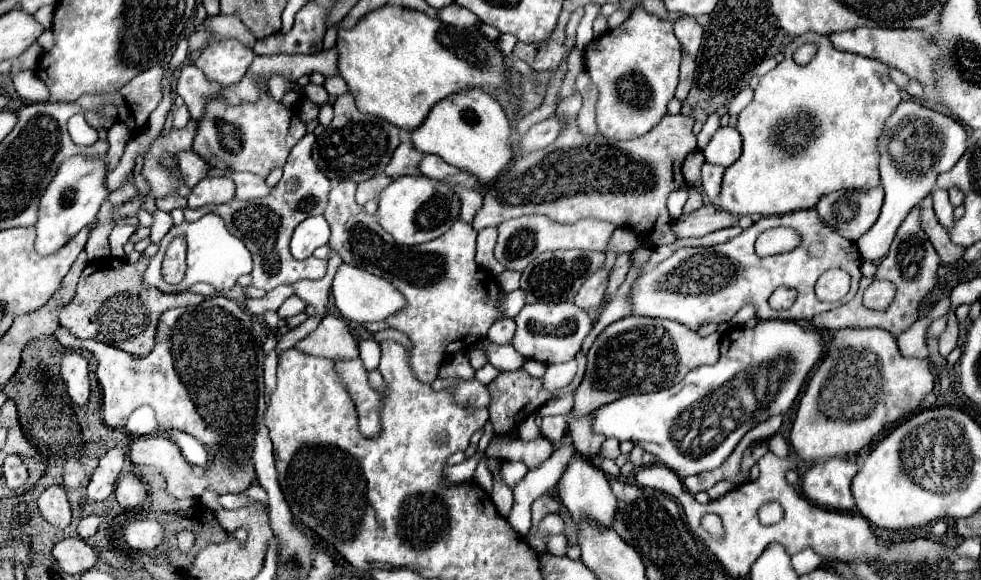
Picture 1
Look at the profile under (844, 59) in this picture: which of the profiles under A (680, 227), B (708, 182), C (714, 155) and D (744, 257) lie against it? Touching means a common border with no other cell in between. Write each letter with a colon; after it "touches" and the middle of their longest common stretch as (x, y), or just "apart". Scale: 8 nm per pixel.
A: touches (727, 211)
B: touches (720, 186)
C: touches (741, 150)
D: touches (787, 213)

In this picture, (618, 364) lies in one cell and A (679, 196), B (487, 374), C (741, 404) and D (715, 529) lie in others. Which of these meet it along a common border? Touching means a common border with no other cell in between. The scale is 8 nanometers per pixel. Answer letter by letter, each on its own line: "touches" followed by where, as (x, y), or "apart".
A: apart
B: apart
C: touches (695, 368)
D: apart

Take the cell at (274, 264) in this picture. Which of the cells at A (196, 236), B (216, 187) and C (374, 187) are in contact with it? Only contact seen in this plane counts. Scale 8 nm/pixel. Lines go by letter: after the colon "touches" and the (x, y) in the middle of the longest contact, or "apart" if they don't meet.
A: touches (230, 232)
B: touches (209, 204)
C: apart

